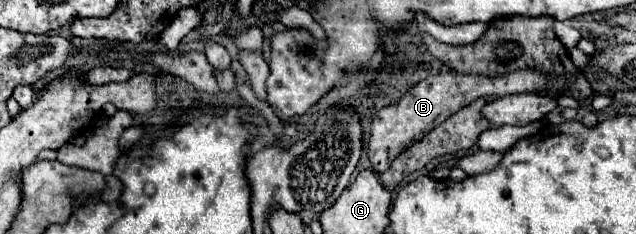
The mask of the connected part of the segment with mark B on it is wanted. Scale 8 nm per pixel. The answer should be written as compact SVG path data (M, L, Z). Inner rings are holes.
M522 69L518 73L506 73L506 77L474 77L474 75L460 75L460 73L438 73L428 75L420 83L412 85L410 91L394 105L382 107L374 121L370 131L370 143L368 143L368 157L374 169L380 173L390 167L390 163L412 143L420 141L430 129L446 121L452 113L456 113L460 107L470 105L474 99L480 97L504 97L514 93L534 93L540 89L564 89L570 87L570 81L566 77L546 77L546 73L538 73L538 69Z

